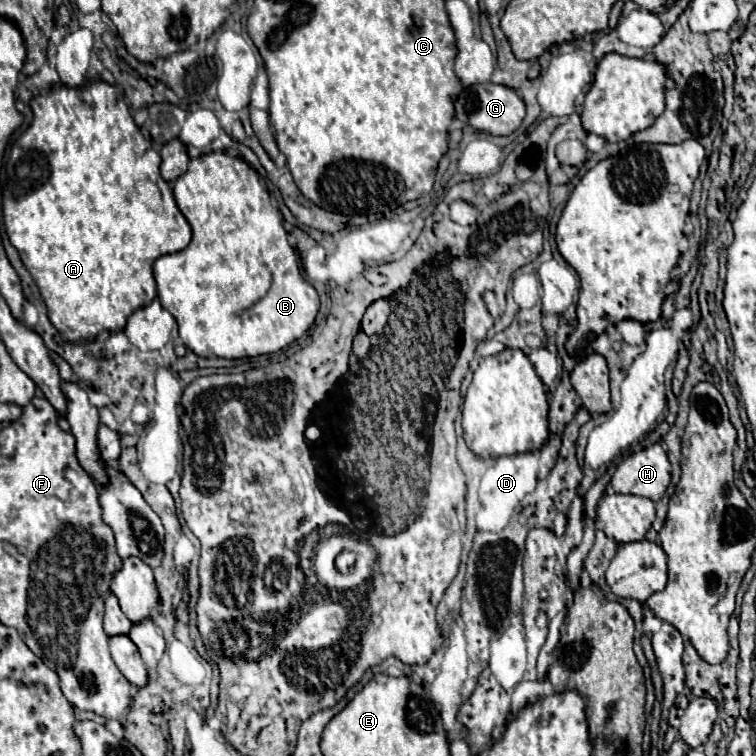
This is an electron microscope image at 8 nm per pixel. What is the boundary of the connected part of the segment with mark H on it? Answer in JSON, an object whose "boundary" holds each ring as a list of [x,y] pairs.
{"boundary":[[[661,445],[629,455],[617,465],[611,479],[615,493],[631,493],[659,501],[671,483],[671,463]]]}

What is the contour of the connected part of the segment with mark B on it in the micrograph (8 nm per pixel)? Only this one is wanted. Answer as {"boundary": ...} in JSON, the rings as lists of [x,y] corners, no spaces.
{"boundary":[[[213,151],[189,161],[189,169],[173,183],[173,195],[193,229],[193,239],[183,251],[159,257],[153,275],[159,301],[177,319],[185,347],[199,357],[241,359],[275,353],[299,339],[315,321],[319,295],[303,279],[295,249],[287,241],[281,213],[271,205],[255,169],[243,159]]]}

